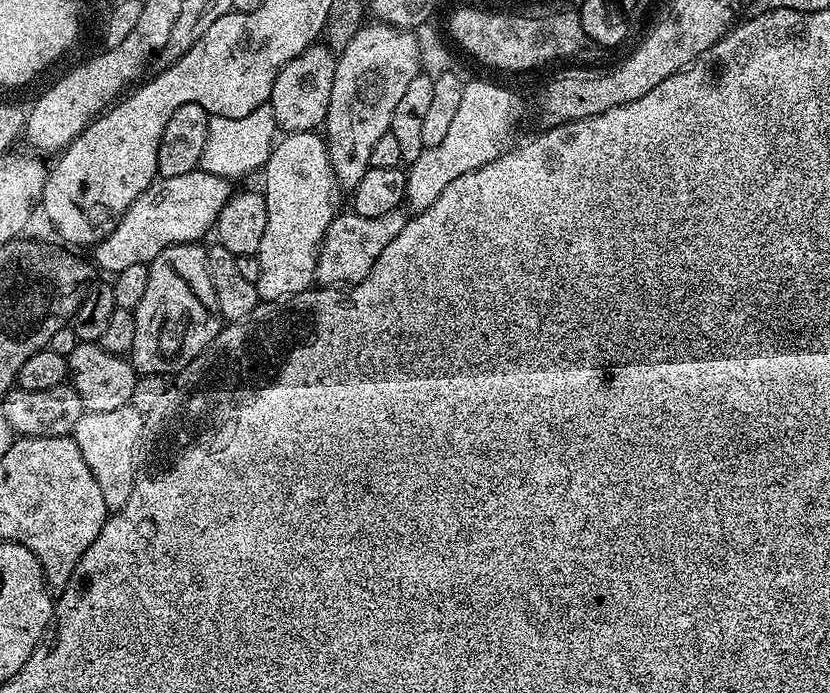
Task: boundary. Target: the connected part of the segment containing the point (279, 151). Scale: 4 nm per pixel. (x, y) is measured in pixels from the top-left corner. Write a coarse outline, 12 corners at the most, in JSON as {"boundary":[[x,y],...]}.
{"boundary":[[319,131],[262,169],[261,301],[307,292],[342,189]]}

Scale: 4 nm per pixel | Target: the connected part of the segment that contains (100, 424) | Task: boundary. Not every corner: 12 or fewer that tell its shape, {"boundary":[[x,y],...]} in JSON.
{"boundary":[[85,411],[71,437],[109,513],[134,494],[144,416]]}

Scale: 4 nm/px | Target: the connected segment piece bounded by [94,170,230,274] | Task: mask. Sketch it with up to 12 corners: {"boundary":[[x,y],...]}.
{"boundary":[[199,170],[157,179],[95,245],[109,274],[203,241],[230,195]]}

